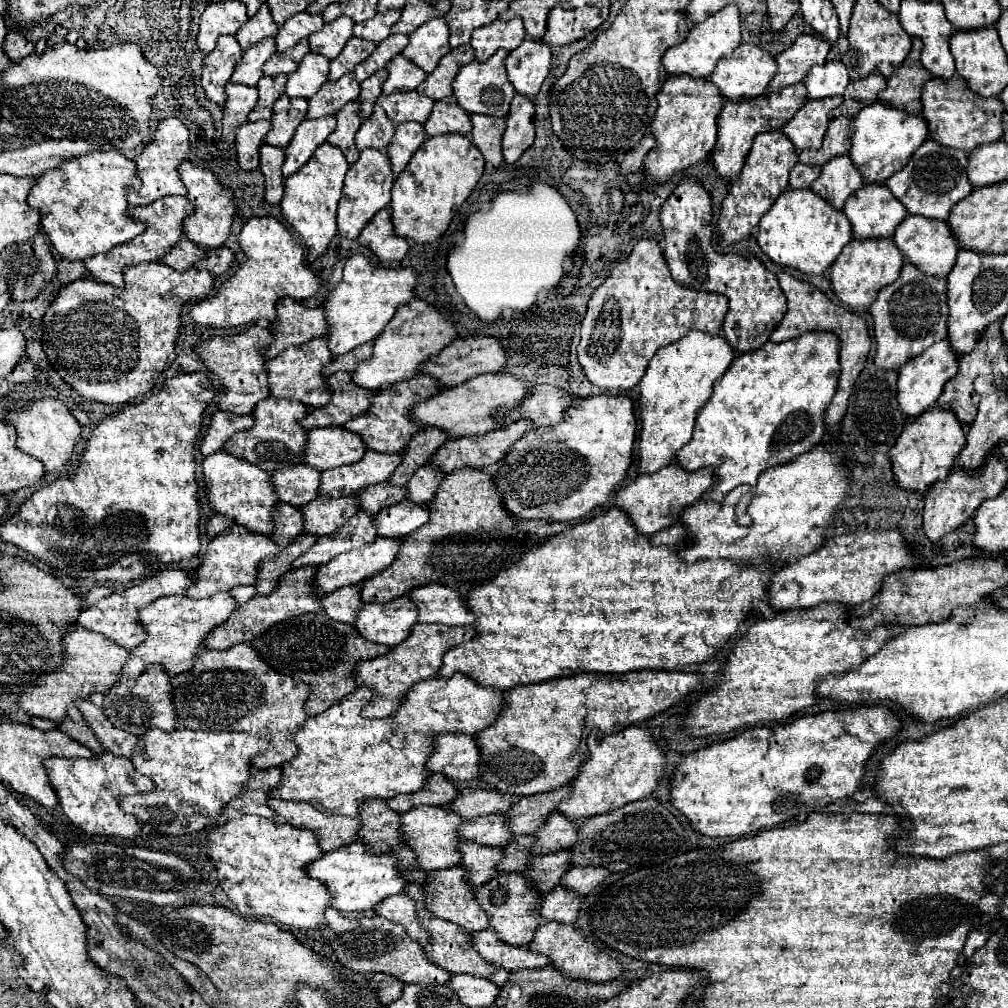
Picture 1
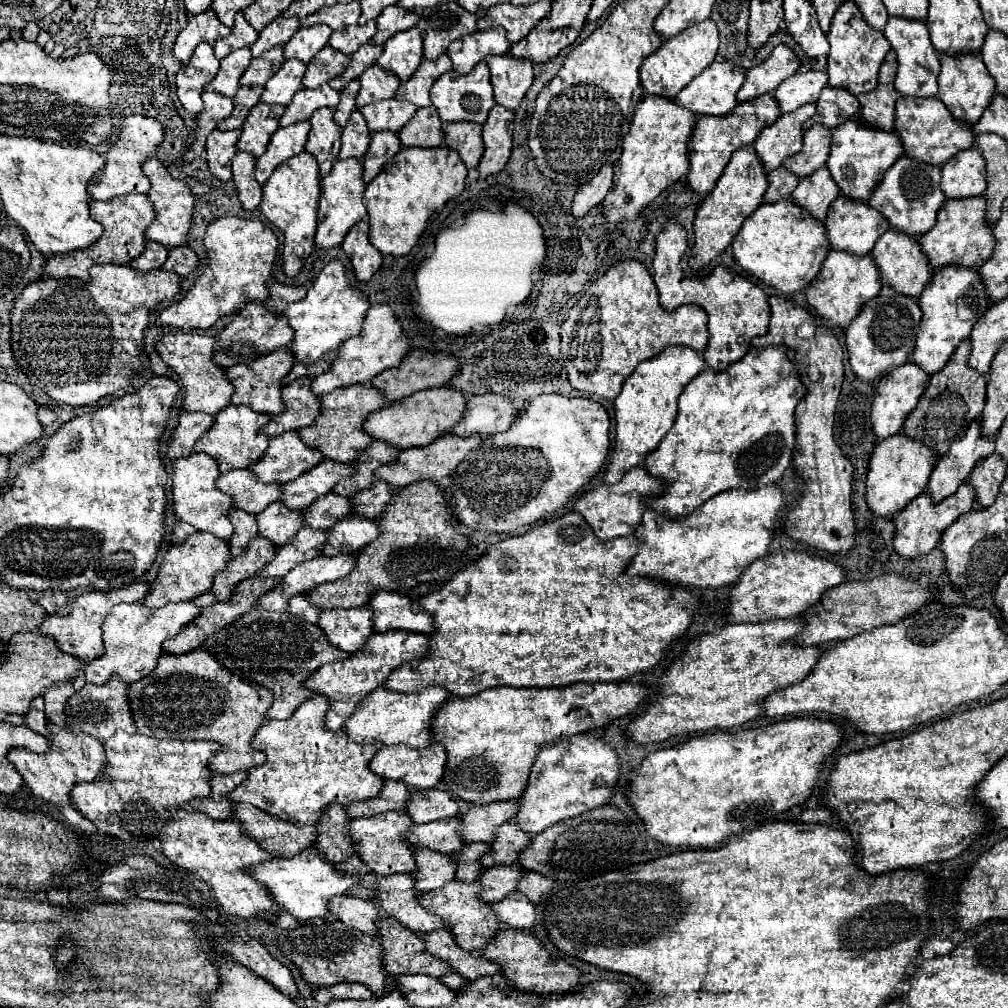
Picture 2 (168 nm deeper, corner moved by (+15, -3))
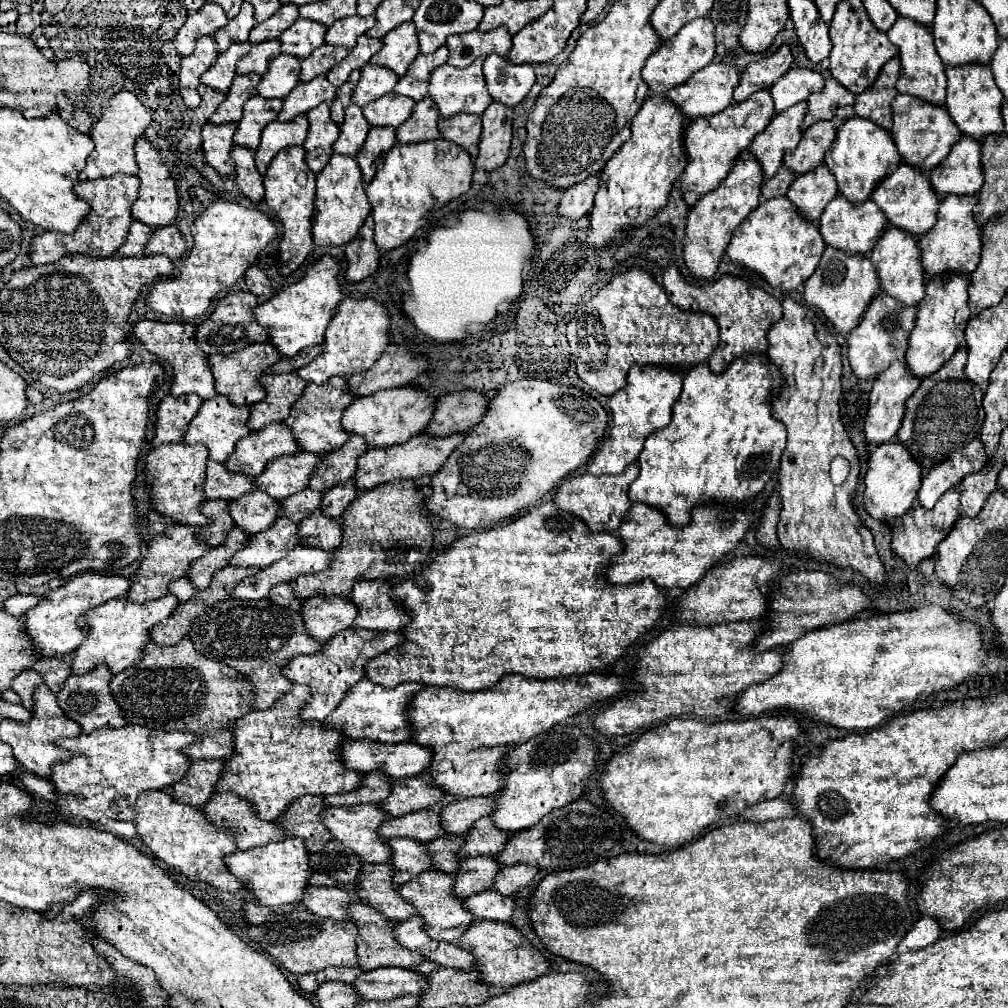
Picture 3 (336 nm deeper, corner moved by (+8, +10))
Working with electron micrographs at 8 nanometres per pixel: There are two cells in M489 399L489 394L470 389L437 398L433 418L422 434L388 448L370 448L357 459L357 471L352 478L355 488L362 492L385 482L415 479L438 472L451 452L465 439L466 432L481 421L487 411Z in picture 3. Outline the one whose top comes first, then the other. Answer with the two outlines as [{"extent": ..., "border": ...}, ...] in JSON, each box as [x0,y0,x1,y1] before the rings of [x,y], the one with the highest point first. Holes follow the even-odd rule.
[{"extent":[423,389,489,437],"border":[[[470,389],[437,398],[433,418],[427,423],[423,433],[436,437],[456,433],[466,435],[466,432],[481,421],[487,411],[489,399],[489,394]]]},{"extent":[352,433,465,492],"border":[[[422,433],[401,444],[388,446],[388,448],[370,448],[357,459],[357,471],[352,478],[355,488],[362,492],[372,490],[375,486],[385,482],[432,475],[434,472],[438,472],[439,467],[445,463],[447,457],[464,439],[465,435],[459,433],[445,437],[428,436],[428,434]]]}]

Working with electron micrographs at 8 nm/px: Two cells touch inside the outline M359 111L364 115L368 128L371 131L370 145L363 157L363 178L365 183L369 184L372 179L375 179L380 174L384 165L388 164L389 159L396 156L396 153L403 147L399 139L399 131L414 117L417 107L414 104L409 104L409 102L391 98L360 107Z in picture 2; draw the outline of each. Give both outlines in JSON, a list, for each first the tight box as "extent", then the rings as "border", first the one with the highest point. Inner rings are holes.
[{"extent":[359,98,417,133],"border":[[[391,98],[360,107],[359,111],[364,115],[371,133],[386,130],[399,133],[414,117],[417,107],[409,102]]]},{"extent":[363,131,403,184],"border":[[[376,131],[371,133],[371,141],[368,151],[363,157],[363,178],[366,184],[380,174],[384,165],[389,159],[396,156],[396,153],[403,147],[399,139],[399,133],[391,131]]]}]

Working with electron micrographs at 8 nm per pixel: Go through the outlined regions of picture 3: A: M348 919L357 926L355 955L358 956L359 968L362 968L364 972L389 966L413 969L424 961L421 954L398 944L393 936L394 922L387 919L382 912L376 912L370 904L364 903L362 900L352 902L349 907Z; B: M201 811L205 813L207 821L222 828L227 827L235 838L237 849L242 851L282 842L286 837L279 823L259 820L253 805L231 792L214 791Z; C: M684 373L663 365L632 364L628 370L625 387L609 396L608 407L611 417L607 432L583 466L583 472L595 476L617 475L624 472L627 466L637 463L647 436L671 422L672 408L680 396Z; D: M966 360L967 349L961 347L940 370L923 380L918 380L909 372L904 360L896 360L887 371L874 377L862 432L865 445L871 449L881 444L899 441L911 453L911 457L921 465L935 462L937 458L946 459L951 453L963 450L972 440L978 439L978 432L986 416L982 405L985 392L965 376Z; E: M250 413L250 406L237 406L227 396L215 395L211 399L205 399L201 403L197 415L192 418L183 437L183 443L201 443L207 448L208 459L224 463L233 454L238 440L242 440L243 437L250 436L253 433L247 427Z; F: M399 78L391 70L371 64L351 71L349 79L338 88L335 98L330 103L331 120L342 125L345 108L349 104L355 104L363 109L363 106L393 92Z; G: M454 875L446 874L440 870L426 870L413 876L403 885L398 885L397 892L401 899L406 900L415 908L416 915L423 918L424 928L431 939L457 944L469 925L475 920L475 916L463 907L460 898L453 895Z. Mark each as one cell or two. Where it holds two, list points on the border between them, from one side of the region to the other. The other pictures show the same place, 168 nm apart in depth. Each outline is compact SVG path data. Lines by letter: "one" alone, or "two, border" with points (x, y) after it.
A: one
B: one
C: one
D: two, border (920, 380), (918, 386), (904, 401), (904, 415), (896, 431), (895, 439)
E: one
F: two, border (360, 69), (359, 79), (352, 89), (351, 102)
G: one

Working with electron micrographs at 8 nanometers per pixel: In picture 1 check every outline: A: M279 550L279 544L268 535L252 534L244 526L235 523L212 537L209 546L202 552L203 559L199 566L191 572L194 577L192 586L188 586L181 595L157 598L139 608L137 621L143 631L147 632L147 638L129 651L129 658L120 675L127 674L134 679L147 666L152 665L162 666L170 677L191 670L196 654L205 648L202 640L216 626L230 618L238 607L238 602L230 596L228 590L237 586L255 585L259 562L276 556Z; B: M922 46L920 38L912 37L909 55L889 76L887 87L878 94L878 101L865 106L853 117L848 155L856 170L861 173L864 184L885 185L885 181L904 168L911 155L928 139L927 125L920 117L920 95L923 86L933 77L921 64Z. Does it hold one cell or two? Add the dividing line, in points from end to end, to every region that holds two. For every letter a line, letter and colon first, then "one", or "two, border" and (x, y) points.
A: two, border (227, 591), (220, 590), (209, 597), (197, 599), (183, 595)
B: two, border (878, 101), (902, 109), (907, 114), (919, 115)

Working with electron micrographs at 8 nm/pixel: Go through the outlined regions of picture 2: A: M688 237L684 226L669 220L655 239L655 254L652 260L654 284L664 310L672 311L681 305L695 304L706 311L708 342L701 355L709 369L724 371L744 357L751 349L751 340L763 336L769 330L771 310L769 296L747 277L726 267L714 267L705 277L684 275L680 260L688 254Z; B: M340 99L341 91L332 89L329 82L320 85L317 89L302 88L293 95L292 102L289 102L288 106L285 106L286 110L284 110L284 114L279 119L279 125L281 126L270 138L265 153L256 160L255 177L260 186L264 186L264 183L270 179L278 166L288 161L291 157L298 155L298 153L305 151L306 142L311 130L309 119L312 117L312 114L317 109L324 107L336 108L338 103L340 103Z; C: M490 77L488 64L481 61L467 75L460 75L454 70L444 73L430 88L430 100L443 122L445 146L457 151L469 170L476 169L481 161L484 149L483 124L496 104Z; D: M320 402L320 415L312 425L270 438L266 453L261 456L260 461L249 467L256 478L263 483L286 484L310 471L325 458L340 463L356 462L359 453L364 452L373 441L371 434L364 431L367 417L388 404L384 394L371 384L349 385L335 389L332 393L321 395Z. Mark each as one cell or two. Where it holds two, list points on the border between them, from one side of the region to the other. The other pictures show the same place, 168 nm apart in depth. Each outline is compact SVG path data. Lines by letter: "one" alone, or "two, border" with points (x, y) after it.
A: one
B: two, border (308, 120), (298, 120), (295, 123), (281, 126)
C: two, border (443, 122), (463, 120), (477, 122), (482, 125)
D: two, border (298, 430), (297, 432), (301, 439), (318, 449), (325, 457)

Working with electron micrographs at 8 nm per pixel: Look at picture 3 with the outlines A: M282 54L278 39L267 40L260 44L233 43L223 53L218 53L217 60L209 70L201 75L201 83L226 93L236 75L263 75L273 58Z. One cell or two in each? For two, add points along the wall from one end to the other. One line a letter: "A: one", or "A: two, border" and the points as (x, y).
A: two, border (252, 44), (248, 52), (235, 65), (236, 74)

